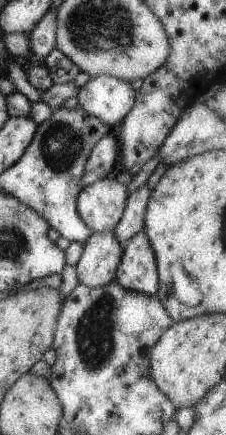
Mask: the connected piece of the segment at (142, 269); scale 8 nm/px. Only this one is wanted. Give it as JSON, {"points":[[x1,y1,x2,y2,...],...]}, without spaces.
{"points":[[139,231,124,245,115,282,133,293,156,295,159,287,157,258,144,231]]}

